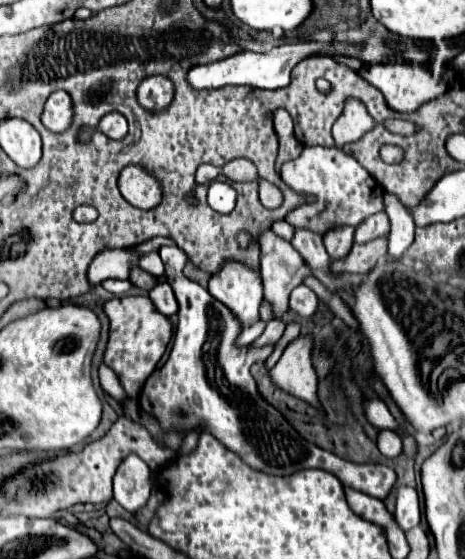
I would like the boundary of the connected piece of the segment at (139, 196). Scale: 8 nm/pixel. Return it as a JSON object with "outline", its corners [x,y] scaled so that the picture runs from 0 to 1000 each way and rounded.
{"outline":[[[269,299],[256,317],[256,338],[260,349],[299,374],[329,374],[346,360],[342,324],[308,299]]]}

